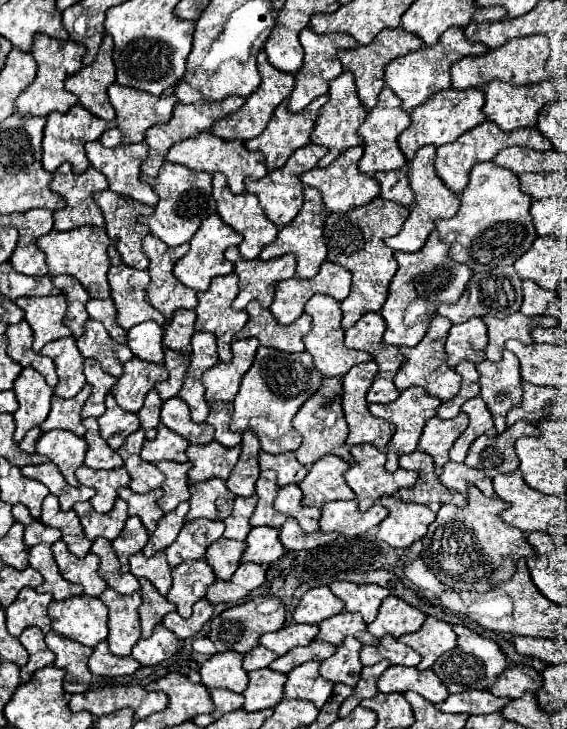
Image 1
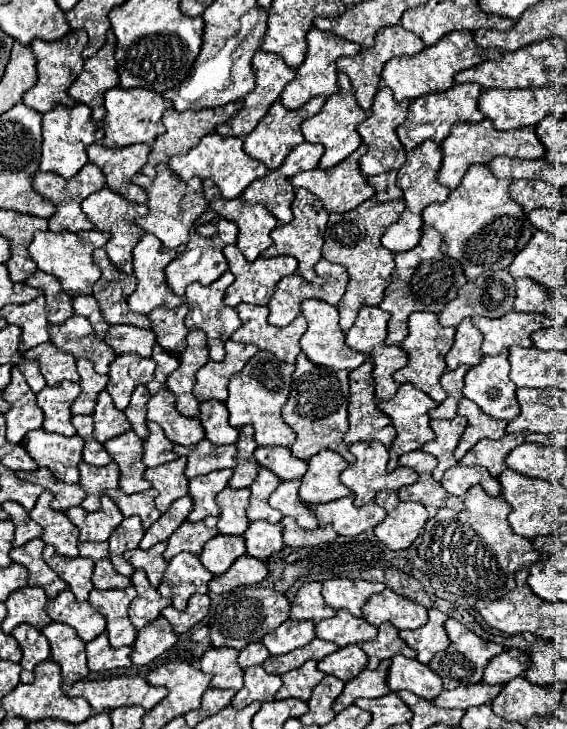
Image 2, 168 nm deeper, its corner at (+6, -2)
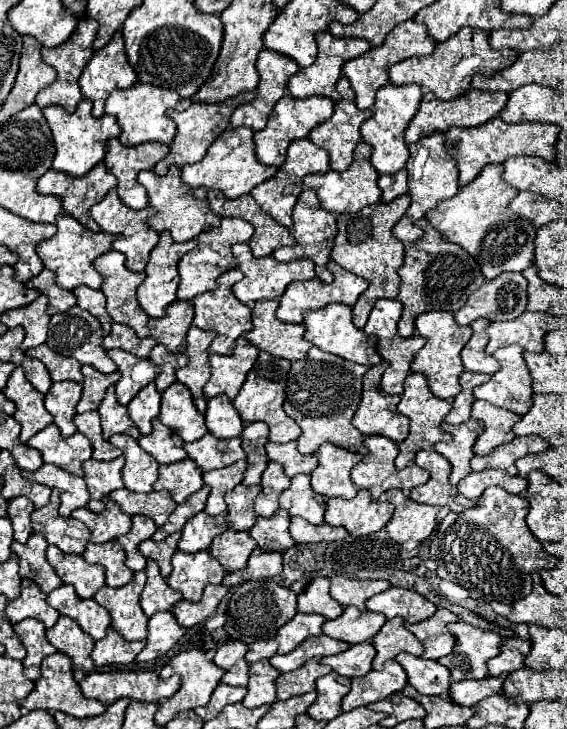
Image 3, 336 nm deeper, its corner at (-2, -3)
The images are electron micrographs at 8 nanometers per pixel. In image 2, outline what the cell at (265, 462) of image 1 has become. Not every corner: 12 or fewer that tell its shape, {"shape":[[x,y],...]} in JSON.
{"shape":[[256,448],[254,458],[280,480],[300,480],[306,462],[290,448]]}

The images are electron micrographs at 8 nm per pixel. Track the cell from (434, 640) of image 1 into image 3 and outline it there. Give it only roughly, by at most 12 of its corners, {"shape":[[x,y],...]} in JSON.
{"shape":[[448,609],[410,625],[424,645],[422,659],[440,659],[454,647]]}

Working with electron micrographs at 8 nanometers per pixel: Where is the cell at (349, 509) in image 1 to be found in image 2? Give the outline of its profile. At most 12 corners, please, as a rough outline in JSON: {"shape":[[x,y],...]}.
{"shape":[[350,496],[318,504],[320,524],[342,536],[378,526],[386,512],[378,504],[356,508]]}

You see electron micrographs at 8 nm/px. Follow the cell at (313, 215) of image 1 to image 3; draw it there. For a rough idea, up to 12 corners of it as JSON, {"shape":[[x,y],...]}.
{"shape":[[304,189],[294,205],[294,247],[274,251],[278,261],[312,259],[316,277],[332,283],[326,263],[336,217]]}

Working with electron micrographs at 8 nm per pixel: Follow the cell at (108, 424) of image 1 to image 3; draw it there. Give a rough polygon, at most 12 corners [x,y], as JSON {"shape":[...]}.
{"shape":[[114,385],[98,407],[104,439],[124,433],[140,435],[118,403]]}

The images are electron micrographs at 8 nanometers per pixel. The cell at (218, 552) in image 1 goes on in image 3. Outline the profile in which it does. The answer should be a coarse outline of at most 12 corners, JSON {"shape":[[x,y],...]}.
{"shape":[[226,529],[210,555],[232,573],[244,569],[256,541],[248,531]]}

